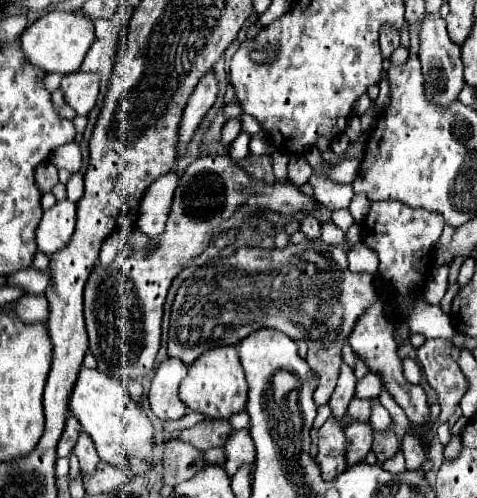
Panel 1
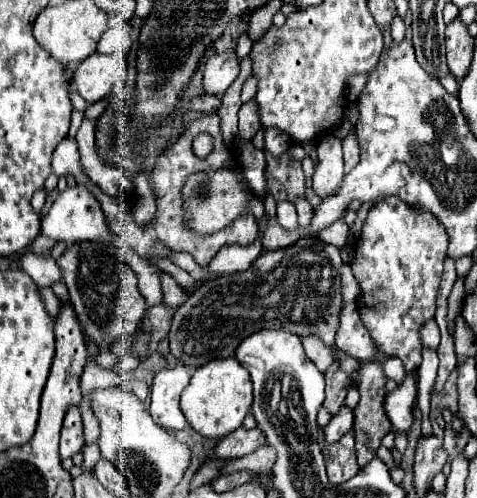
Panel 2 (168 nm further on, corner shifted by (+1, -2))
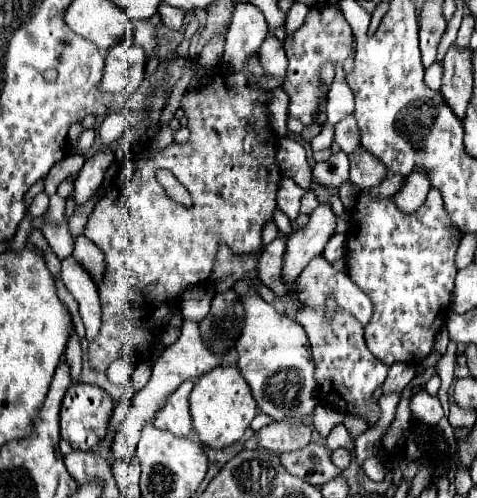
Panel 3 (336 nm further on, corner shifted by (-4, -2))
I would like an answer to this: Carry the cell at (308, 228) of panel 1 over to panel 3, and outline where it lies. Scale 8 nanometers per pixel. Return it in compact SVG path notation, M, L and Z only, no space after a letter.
M313 189L305 191L305 195L301 199L301 213L307 213L309 215L317 205L319 205L319 201L317 201L317 195L313 193Z

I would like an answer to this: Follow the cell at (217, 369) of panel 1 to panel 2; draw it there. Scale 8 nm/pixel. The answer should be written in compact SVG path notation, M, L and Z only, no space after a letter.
M222 359L206 363L190 379L190 385L184 389L180 399L180 409L186 415L188 423L202 437L226 437L244 423L246 413L252 405L252 383L246 369L234 359Z

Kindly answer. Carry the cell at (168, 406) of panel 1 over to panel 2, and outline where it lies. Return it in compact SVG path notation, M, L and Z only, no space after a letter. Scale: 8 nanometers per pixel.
M178 365L176 369L162 369L156 373L152 389L150 389L150 415L152 419L172 431L180 431L188 425L184 413L178 407L180 393L186 389L190 381L190 375L184 365Z

